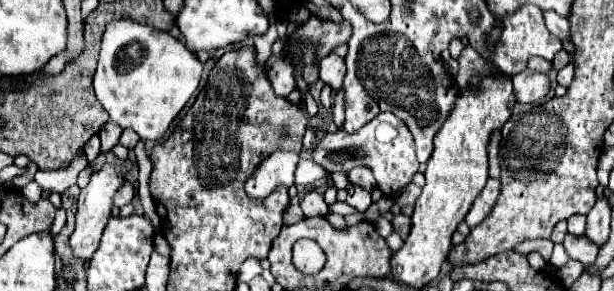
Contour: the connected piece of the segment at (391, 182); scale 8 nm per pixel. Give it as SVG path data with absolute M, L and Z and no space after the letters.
M381 113L379 117L369 121L355 133L347 133L345 129L337 131L337 133L325 133L321 137L321 141L313 147L311 155L313 155L315 163L323 165L331 173L349 171L351 167L355 167L355 161L357 161L357 165L373 169L377 187L389 199L397 197L401 193L401 189L405 189L411 183L413 175L419 171L413 137L411 137L409 129L403 125L403 121L399 121L393 113Z

